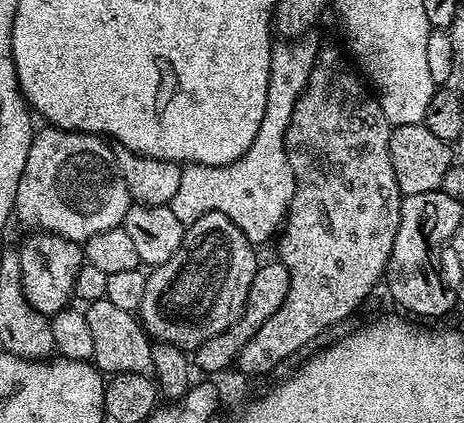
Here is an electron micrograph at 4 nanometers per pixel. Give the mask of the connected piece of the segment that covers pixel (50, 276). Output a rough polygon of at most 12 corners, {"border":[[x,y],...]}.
{"border":[[49,233],[17,248],[23,293],[45,317],[74,295],[84,251]]}

